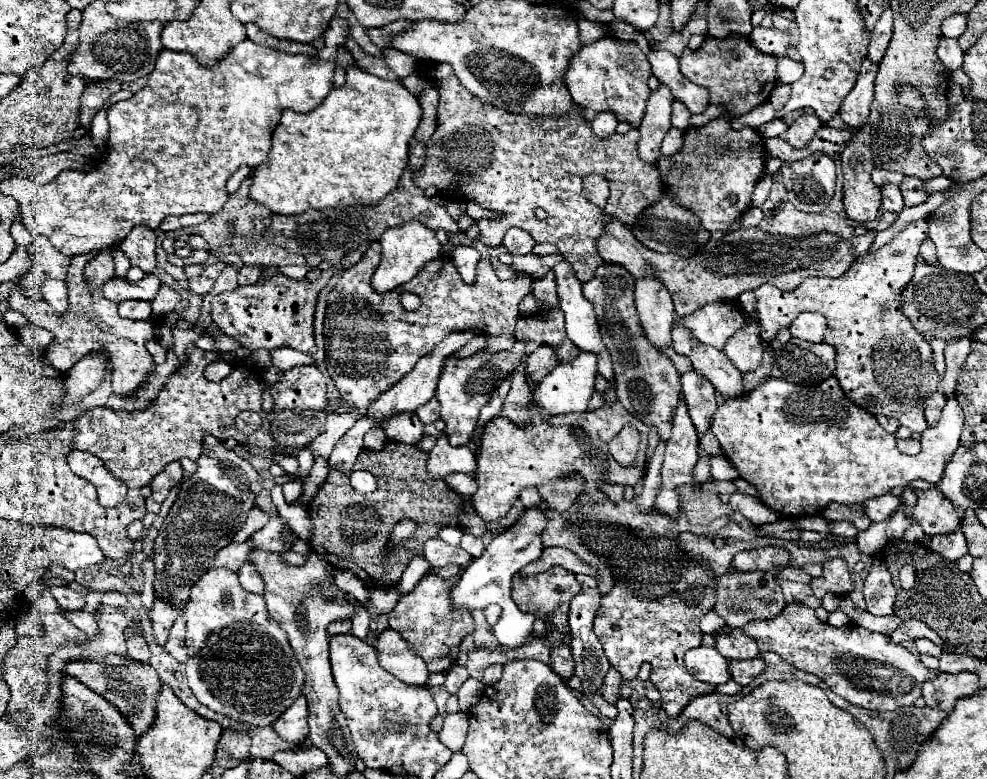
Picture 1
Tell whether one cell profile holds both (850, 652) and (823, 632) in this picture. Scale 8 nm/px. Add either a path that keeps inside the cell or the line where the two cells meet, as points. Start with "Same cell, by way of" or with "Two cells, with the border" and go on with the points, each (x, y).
Same cell, by way of (841, 642)

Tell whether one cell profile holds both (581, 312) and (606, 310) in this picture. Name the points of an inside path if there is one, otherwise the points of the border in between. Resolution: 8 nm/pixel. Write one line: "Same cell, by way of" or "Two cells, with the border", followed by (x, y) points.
Two cells, with the border (583, 283), (583, 294), (594, 308), (603, 344), (607, 347), (612, 358), (614, 384)

